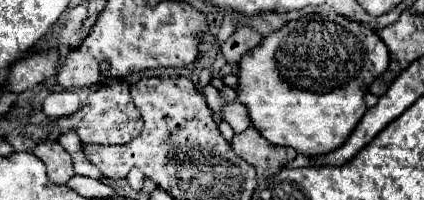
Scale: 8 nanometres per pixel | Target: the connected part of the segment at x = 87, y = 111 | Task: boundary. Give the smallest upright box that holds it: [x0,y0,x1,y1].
[58,62,144,146]

